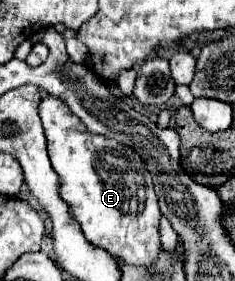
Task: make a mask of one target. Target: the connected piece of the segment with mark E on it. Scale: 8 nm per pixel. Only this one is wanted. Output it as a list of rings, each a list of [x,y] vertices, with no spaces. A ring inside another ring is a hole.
[[[55,95],[41,99],[39,117],[45,129],[51,167],[59,175],[59,195],[69,203],[69,211],[81,225],[85,239],[131,265],[151,265],[161,251],[161,211],[147,165],[137,151],[87,131],[67,103]]]

